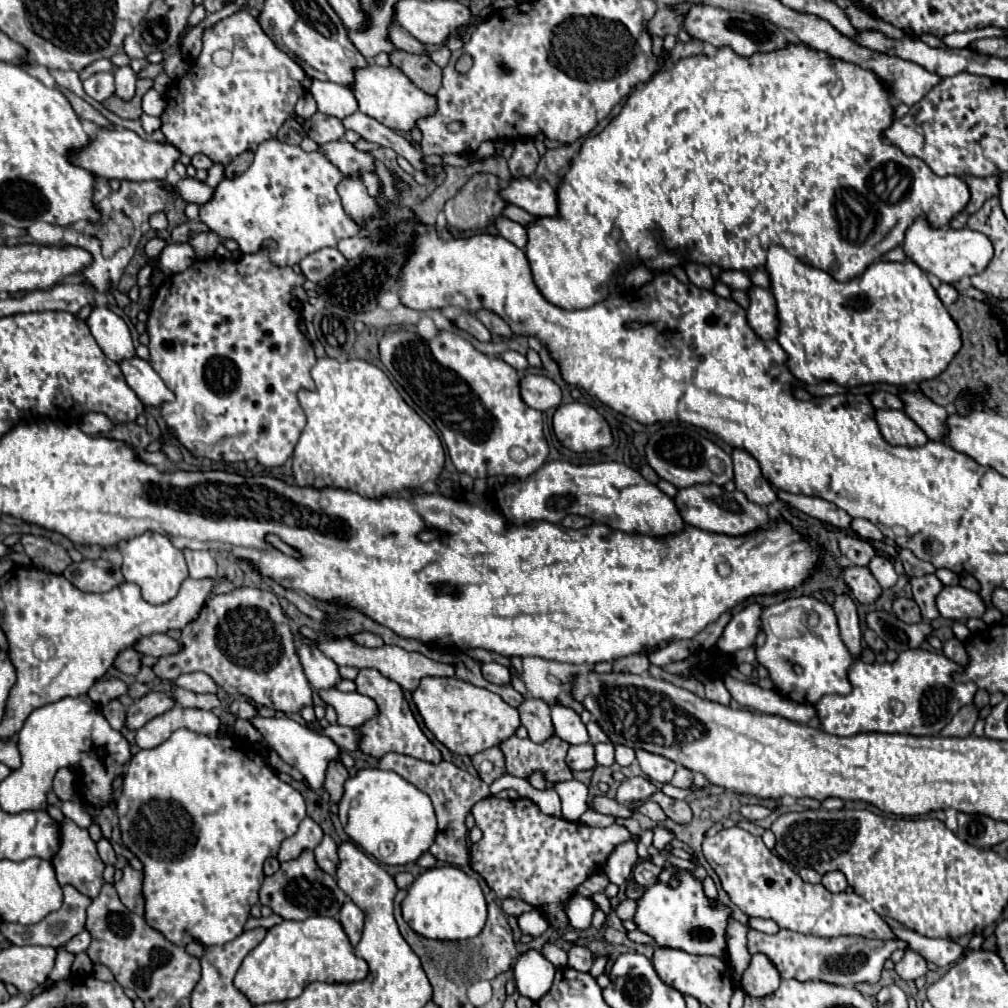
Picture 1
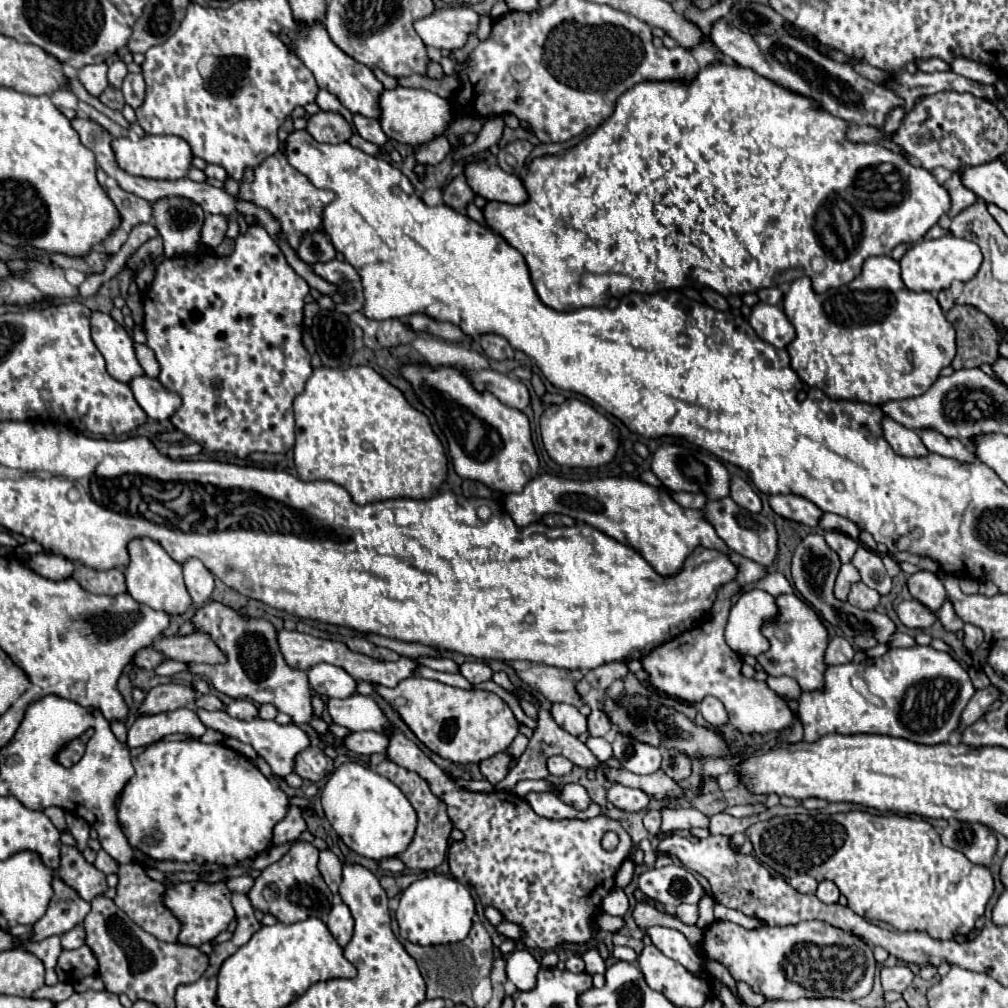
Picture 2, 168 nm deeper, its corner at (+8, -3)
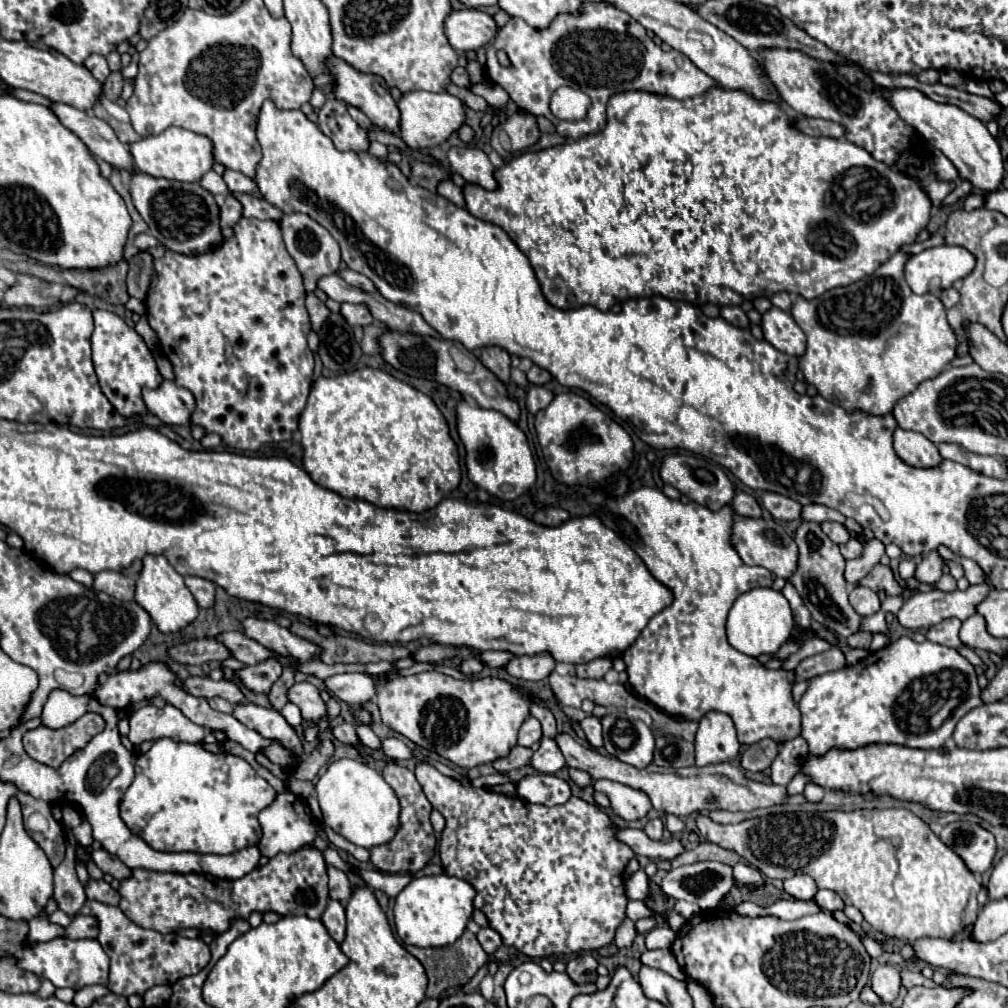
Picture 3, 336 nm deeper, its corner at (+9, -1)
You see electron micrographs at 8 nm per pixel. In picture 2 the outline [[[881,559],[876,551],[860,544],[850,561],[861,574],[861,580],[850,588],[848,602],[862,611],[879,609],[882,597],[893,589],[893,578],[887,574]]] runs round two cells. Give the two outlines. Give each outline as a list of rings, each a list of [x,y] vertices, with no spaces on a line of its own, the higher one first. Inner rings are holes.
[[[860,544],[850,563],[857,568],[865,585],[878,591],[881,596],[887,596],[892,591],[894,582],[887,574],[881,559],[882,556],[876,551]]]
[[[860,580],[850,588],[848,602],[862,611],[871,611],[881,607],[882,597],[878,591]]]

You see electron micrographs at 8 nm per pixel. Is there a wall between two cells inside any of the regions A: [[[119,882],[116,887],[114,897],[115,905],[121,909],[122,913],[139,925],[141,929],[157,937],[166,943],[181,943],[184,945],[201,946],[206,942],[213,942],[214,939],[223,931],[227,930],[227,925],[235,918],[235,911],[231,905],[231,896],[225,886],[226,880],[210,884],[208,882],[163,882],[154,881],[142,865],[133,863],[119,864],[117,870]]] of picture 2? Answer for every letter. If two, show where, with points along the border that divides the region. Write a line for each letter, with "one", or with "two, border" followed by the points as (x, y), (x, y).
A: two, border (166, 882), (163, 902), (181, 923), (177, 936), (178, 941)

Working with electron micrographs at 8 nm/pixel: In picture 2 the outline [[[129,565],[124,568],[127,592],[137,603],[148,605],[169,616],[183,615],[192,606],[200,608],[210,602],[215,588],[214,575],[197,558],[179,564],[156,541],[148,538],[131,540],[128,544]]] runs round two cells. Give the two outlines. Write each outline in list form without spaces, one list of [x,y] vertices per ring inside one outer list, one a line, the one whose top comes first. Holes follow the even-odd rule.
[[[148,538],[131,540],[128,544],[129,565],[124,568],[127,592],[137,603],[148,605],[169,616],[183,615],[193,604],[184,582],[182,564],[173,560],[156,541]]]
[[[197,558],[188,559],[182,563],[182,573],[185,586],[195,608],[200,608],[210,602],[212,591],[215,588],[214,575]]]

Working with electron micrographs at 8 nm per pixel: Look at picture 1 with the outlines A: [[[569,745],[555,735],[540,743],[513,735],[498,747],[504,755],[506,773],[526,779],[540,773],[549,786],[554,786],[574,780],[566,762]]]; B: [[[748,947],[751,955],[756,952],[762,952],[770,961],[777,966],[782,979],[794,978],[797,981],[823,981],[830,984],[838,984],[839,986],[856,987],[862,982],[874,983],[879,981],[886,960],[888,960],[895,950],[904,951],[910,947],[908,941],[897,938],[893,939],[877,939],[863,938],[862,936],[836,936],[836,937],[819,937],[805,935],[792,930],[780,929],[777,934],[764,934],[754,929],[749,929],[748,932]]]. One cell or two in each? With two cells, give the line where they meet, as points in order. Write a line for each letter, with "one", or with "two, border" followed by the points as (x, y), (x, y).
A: one
B: one

